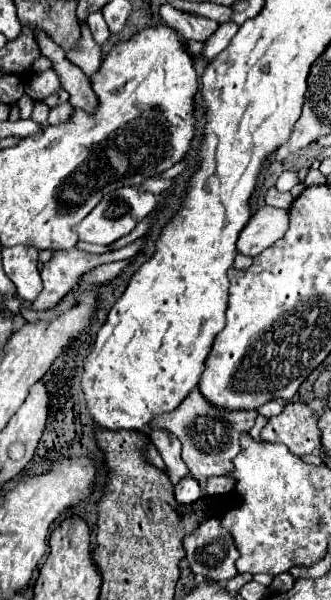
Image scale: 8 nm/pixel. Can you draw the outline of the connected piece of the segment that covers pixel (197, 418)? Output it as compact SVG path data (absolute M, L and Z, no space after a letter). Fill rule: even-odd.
M195 386L187 398L171 414L161 414L149 422L151 430L165 430L179 438L181 458L189 468L189 476L197 482L209 476L223 476L233 472L233 458L241 452L241 434L249 432L255 424L255 410L223 410L213 406Z

